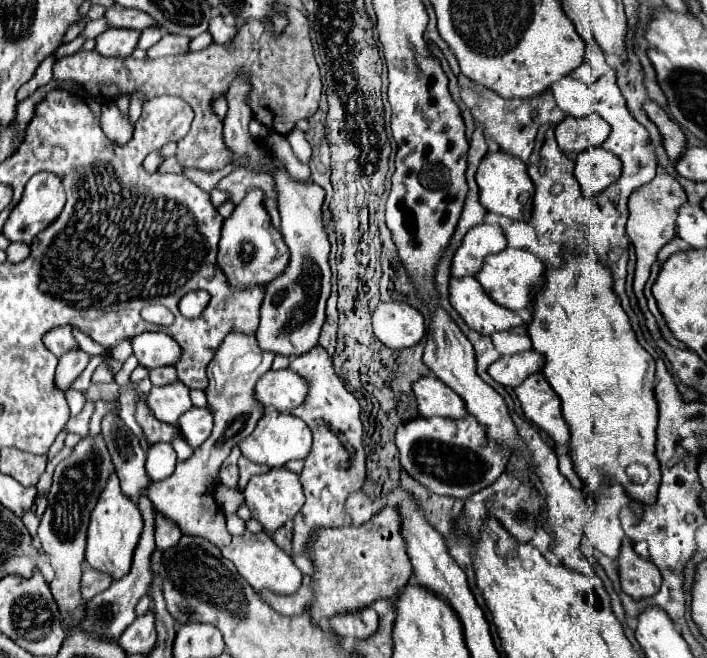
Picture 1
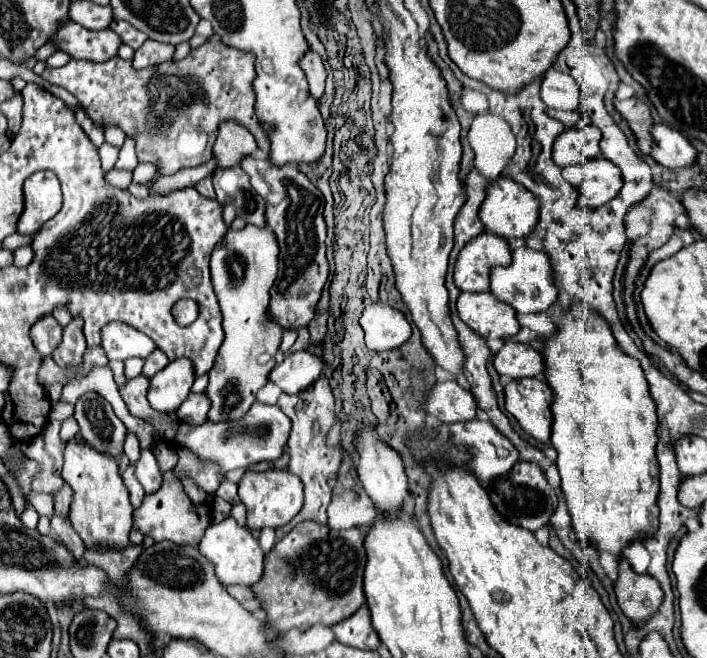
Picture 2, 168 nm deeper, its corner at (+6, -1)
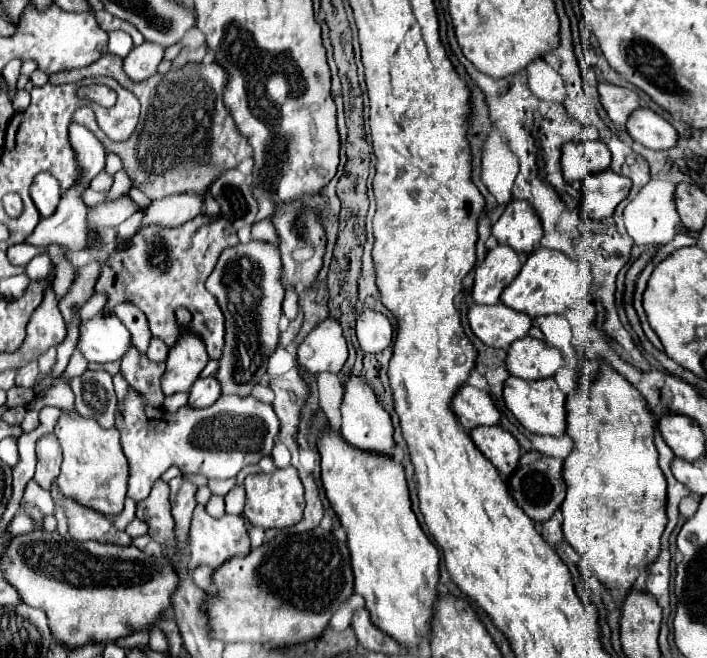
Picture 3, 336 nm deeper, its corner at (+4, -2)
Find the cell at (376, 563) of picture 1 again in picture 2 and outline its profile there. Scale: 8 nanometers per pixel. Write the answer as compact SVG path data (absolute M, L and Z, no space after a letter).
M313 521L299 523L293 527L267 555L265 555L265 567L261 579L251 585L251 591L255 599L261 603L261 609L265 611L267 627L275 633L285 633L291 627L295 629L309 629L313 625L335 625L343 621L345 617L351 617L359 605L365 603L363 597L363 565L365 565L365 549L363 549L363 537L367 529L355 527L347 531L331 531L327 525L319 525Z

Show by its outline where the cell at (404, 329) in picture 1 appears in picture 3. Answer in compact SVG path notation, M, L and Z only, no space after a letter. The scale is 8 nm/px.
M365 310L357 318L357 340L365 352L381 352L393 342L393 324L391 320L375 310Z

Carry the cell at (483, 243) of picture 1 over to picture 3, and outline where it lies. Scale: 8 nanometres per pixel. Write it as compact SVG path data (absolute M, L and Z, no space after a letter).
M497 244L475 268L471 296L477 304L495 304L507 284L521 270L521 258L511 246Z

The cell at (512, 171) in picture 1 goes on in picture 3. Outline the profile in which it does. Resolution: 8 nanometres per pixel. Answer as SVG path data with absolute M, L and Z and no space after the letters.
M511 200L491 226L491 234L499 244L507 244L519 254L529 254L539 244L543 230L541 220L529 202Z

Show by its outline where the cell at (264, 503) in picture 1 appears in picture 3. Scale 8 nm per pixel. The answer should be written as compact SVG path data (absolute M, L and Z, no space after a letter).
M293 466L277 468L269 474L249 474L243 482L247 490L247 502L243 510L243 518L247 518L253 526L259 528L287 528L295 526L301 520L305 500L303 500L303 484L297 476L297 470Z

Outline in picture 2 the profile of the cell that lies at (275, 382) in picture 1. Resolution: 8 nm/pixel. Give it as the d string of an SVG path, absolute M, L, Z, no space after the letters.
M295 351L285 355L281 363L275 365L269 379L277 383L285 393L299 393L307 389L311 381L319 379L323 371L323 357L311 351Z

